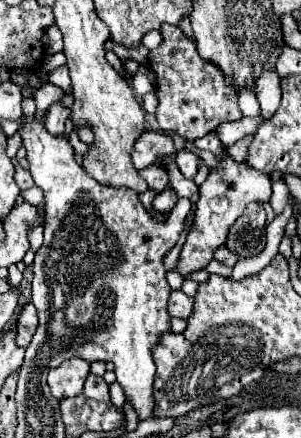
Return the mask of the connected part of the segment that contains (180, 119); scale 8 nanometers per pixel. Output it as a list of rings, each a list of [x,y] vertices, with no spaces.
[[[163,24],[159,32],[163,42],[149,52],[149,66],[157,76],[159,106],[155,118],[159,128],[175,132],[185,140],[197,140],[225,120],[239,120],[243,114],[237,106],[237,88],[227,82],[221,68],[209,60],[201,60],[195,42],[187,38],[179,26]]]

